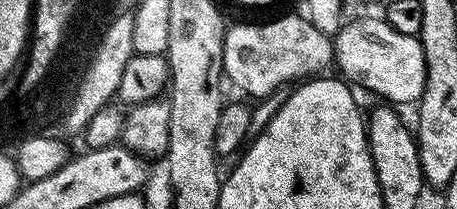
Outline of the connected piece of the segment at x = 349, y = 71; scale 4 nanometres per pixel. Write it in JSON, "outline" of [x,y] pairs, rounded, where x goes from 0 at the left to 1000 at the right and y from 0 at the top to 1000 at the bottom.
{"outline":[[[832,77],[790,81],[783,100],[757,96],[726,201],[729,292],[746,325],[744,364],[757,392],[810,426],[821,459],[834,464],[825,474],[862,512],[919,488],[934,378],[919,172],[873,167],[873,148]]]}

